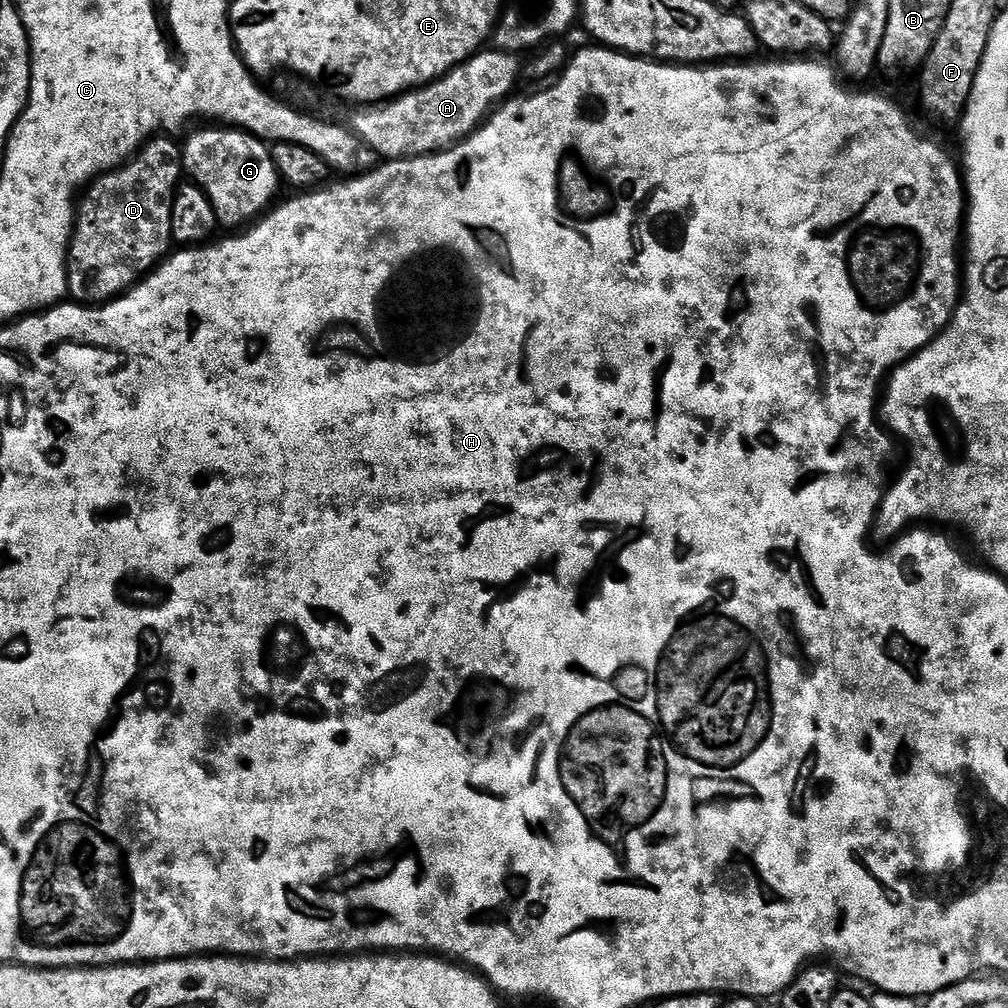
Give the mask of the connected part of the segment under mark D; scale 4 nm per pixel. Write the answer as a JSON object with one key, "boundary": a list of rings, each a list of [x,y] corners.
{"boundary":[[[168,134],[153,136],[127,164],[121,164],[119,168],[113,168],[111,172],[105,172],[104,175],[97,176],[91,184],[83,189],[82,195],[78,200],[78,211],[76,213],[76,223],[72,230],[72,240],[68,244],[68,296],[75,303],[95,306],[97,304],[106,304],[110,300],[115,300],[118,296],[123,296],[129,288],[139,284],[153,268],[157,267],[173,251],[174,241],[170,218],[174,210],[176,189],[182,183],[182,148],[179,143],[175,144],[172,140],[175,139]]]}

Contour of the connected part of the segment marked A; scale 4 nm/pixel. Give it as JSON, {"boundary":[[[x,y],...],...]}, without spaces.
{"boundary":[[[499,50],[488,51],[477,52],[458,67],[451,68],[440,79],[433,80],[422,88],[413,88],[410,92],[378,104],[357,107],[353,111],[356,113],[352,120],[350,119],[352,131],[358,133],[376,151],[377,157],[385,161],[406,160],[409,156],[430,156],[459,144],[488,119],[497,105],[513,95],[512,87],[515,86],[516,79],[521,79],[522,76],[522,60],[519,55]]]}

